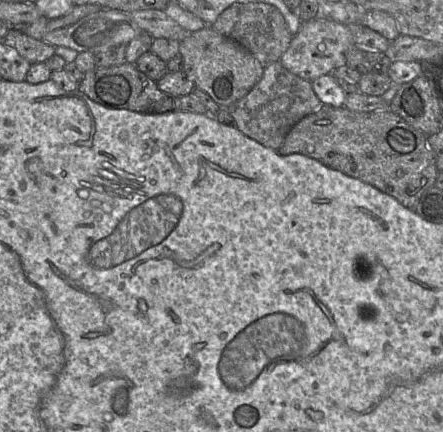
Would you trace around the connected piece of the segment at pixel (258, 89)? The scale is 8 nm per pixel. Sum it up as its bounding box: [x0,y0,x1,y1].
[226,61,322,151]

